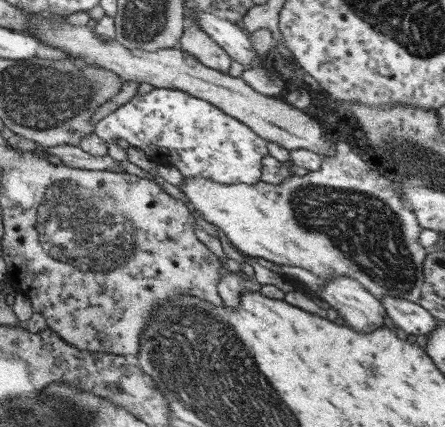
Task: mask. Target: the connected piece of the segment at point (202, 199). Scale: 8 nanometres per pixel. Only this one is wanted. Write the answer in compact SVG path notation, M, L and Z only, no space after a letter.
M337 142L335 145L335 156L323 158L319 169L308 172L304 176L289 174L281 184L265 184L265 182L256 182L255 184L217 184L213 180L207 178L183 178L181 184L177 186L185 196L185 202L190 203L194 210L207 222L216 225L217 228L227 237L236 250L243 255L254 258L263 258L273 262L273 264L285 264L285 266L293 266L295 268L305 268L307 272L323 278L323 280L331 280L331 278L339 278L339 276L347 276L351 280L358 282L377 300L381 300L383 296L395 296L401 300L409 300L409 302L417 302L420 293L423 291L425 282L423 278L422 264L423 259L428 250L423 248L418 240L420 227L417 219L399 196L395 194L394 182L388 181L385 177L379 175L375 170L368 168L359 155L353 154L351 149L345 142Z

